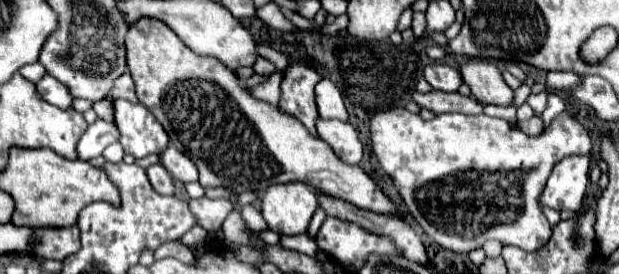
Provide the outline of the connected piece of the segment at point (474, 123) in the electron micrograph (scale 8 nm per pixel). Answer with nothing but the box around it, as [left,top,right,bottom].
[370,107,592,253]

